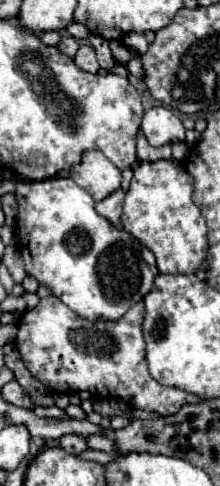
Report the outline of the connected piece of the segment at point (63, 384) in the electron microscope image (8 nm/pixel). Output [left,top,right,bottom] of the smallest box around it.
[16,296,204,416]

